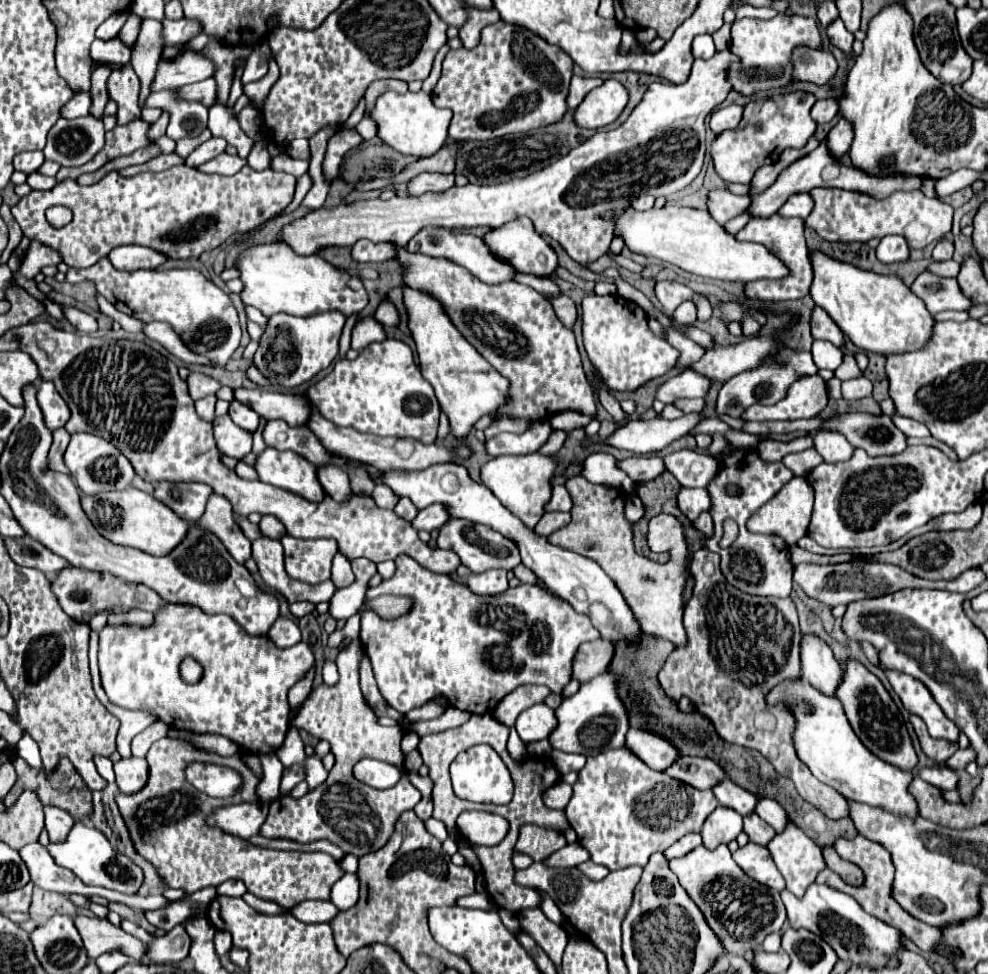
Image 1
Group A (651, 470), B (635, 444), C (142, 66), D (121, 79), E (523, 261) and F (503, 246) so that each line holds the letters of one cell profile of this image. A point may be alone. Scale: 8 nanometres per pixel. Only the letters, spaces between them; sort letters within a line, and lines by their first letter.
A
B
C
D
E F

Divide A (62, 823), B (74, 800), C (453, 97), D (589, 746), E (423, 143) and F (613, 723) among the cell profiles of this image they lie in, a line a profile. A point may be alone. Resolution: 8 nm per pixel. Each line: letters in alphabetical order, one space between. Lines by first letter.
A
B
C
D F
E

